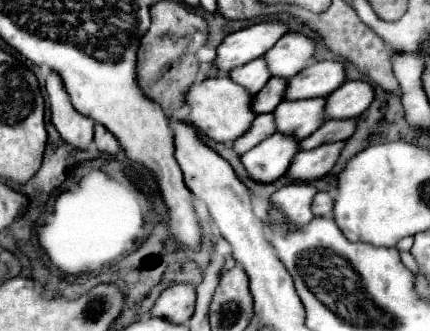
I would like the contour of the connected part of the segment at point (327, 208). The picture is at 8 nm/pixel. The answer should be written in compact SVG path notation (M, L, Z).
M317 192L313 198L313 216L331 216L333 214L333 196L329 192Z

